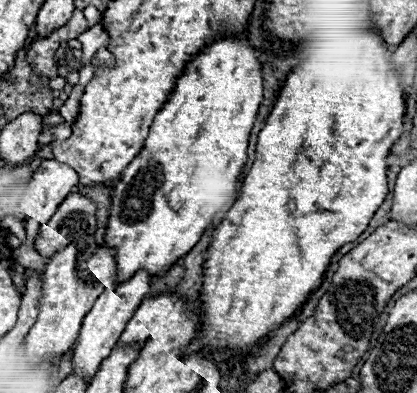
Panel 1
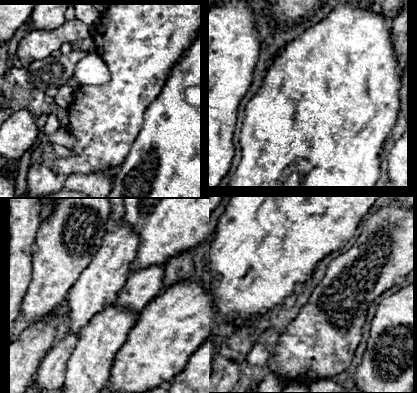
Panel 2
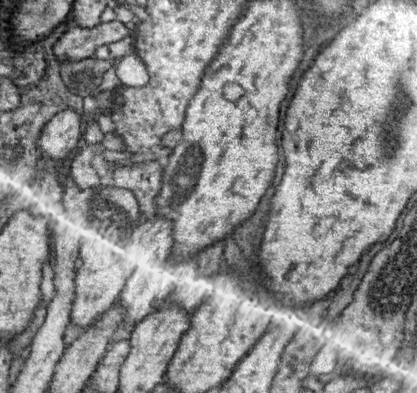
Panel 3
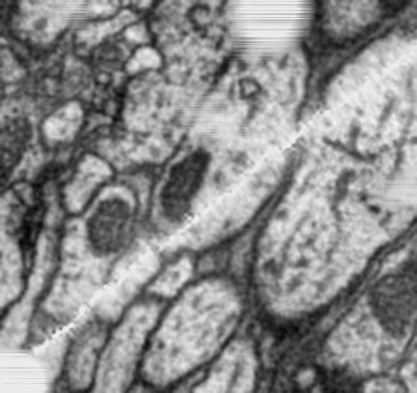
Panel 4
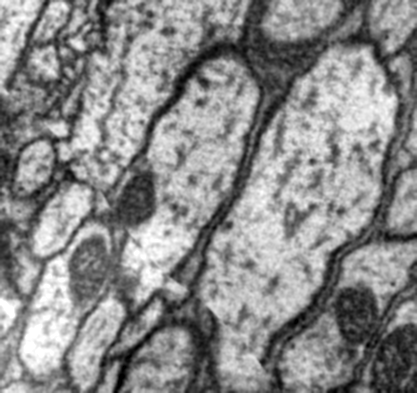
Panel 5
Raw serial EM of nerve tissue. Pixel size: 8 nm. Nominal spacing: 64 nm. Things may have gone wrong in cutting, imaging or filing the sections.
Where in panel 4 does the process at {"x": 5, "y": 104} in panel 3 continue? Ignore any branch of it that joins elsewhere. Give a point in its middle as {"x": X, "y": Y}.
{"x": 12, "y": 70}

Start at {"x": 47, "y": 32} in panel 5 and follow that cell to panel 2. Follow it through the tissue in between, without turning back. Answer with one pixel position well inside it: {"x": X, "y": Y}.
{"x": 50, "y": 12}

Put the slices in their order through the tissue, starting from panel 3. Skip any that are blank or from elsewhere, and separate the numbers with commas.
3, 2, 4, 1, 5

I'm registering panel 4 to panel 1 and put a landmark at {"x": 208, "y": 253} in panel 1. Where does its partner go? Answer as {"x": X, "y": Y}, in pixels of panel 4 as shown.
{"x": 252, "y": 245}

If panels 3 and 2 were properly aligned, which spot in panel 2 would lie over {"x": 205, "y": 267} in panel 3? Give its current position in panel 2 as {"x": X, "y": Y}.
{"x": 177, "y": 267}

